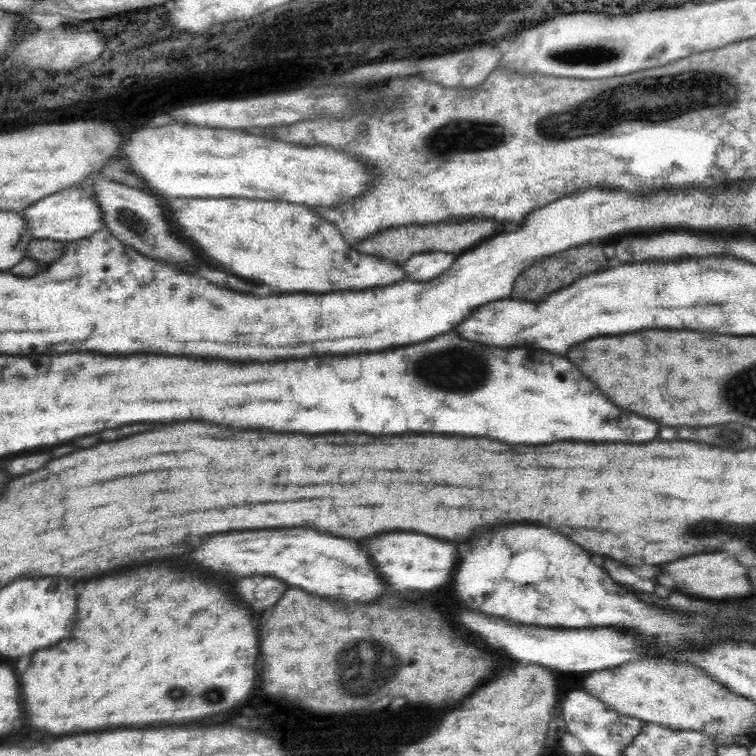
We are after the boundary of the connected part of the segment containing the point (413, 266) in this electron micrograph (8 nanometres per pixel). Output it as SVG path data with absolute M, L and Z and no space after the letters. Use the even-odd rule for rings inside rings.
M442 252L412 254L404 262L404 270L408 274L408 280L426 282L446 272L457 257L456 254L442 254Z

